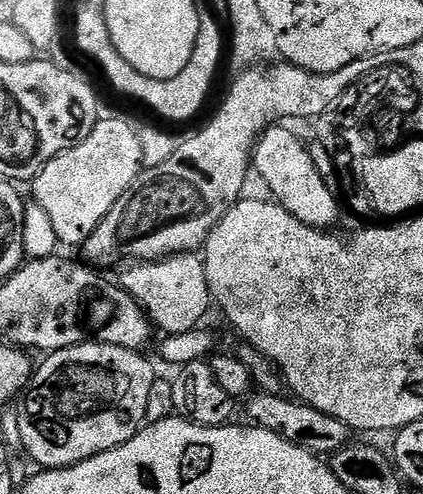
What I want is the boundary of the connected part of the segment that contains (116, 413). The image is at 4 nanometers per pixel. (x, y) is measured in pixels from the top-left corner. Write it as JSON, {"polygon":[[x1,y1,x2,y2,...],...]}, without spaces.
{"polygon":[[89,342,78,346,70,346,66,350,58,350,45,355,41,360,44,361,41,364,39,361,38,367,35,369,26,391,23,393,22,401,24,400,24,405,18,408,18,426,22,434,22,448,23,451,28,451,28,456,34,463,40,464,36,466,47,470,50,468,69,468,78,462,86,462,86,458,94,458,94,454,102,454,106,450,114,450,118,446,130,442,130,438,134,438,134,434,138,434,140,429,144,427,146,423,146,398,150,394,150,386,154,386,154,382,158,378,158,372,152,369,151,362,144,357,144,354,122,346]]}

